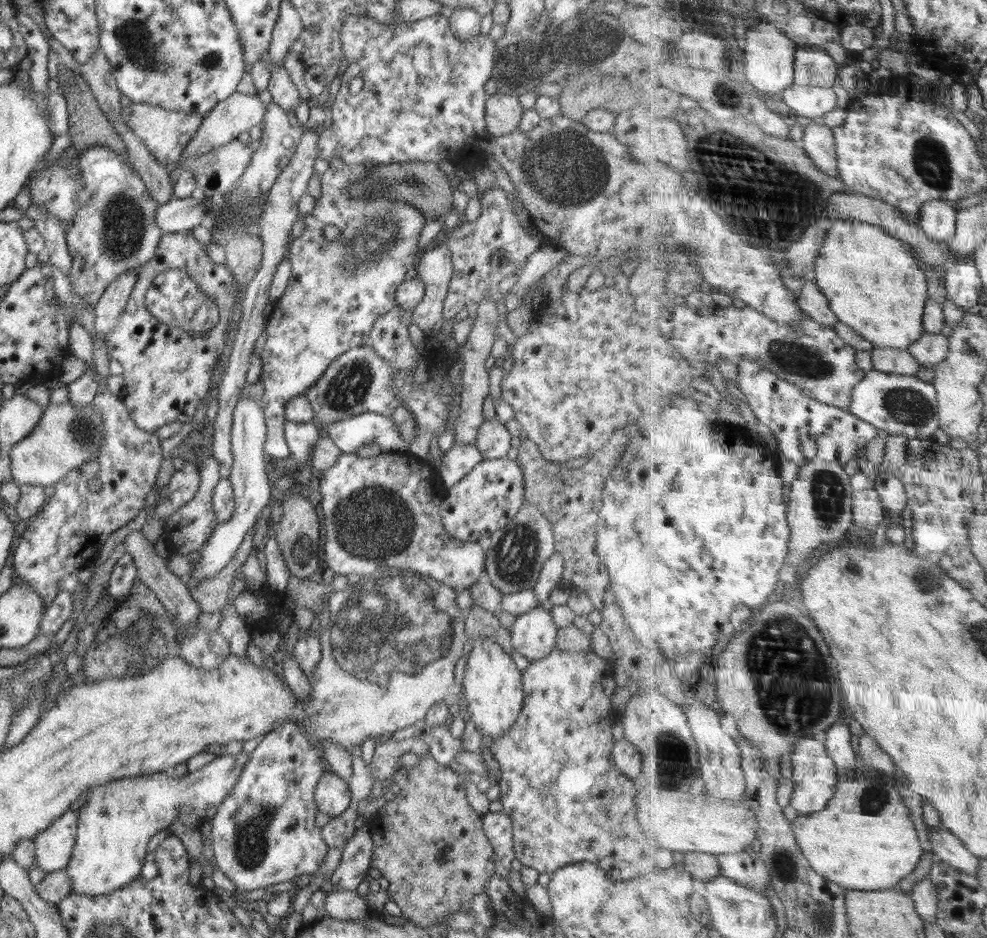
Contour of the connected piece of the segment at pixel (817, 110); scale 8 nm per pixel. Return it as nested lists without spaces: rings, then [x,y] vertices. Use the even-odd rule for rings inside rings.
[[[794,83],[780,97],[784,97],[784,102],[792,109],[797,116],[808,116],[808,118],[824,119],[824,117],[838,109],[838,93],[833,87],[809,87]]]

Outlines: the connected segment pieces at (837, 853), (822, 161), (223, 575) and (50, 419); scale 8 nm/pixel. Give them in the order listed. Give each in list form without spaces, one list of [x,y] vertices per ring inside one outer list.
[[[856,760],[854,771],[856,775],[853,780],[839,784],[839,790],[826,810],[811,815],[801,814],[795,820],[794,829],[799,845],[811,865],[822,876],[849,890],[879,891],[898,888],[900,882],[918,868],[925,851],[920,844],[912,812],[904,804],[901,792],[894,788],[894,784],[884,786],[884,778],[876,778],[873,773],[877,772],[870,764]]]
[[[824,122],[808,126],[801,145],[824,173],[840,177],[837,139],[832,127]]]
[[[250,528],[236,554],[220,572],[216,573],[216,576],[208,577],[203,581],[197,581],[188,576],[184,577],[184,583],[190,591],[190,597],[198,603],[202,612],[216,614],[226,607],[237,570],[243,566],[248,554],[256,551],[258,541],[259,535],[256,529]]]
[[[70,400],[62,404],[49,403],[32,432],[10,449],[13,480],[18,485],[54,486],[68,472],[100,454],[104,431],[103,418],[92,404],[79,407]]]

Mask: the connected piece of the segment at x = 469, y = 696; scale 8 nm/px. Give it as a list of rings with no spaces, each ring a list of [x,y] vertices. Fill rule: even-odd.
[[[480,638],[469,644],[464,660],[467,662],[466,672],[464,684],[460,686],[464,686],[461,687],[461,694],[466,694],[466,698],[462,700],[468,700],[467,710],[472,714],[472,725],[475,725],[480,735],[488,736],[491,740],[496,736],[504,736],[504,732],[514,726],[524,704],[521,672],[493,638]]]

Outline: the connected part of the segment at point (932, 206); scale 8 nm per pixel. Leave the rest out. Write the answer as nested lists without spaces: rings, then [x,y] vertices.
[[[944,200],[924,203],[921,212],[921,227],[932,239],[947,244],[956,234],[958,209]]]

